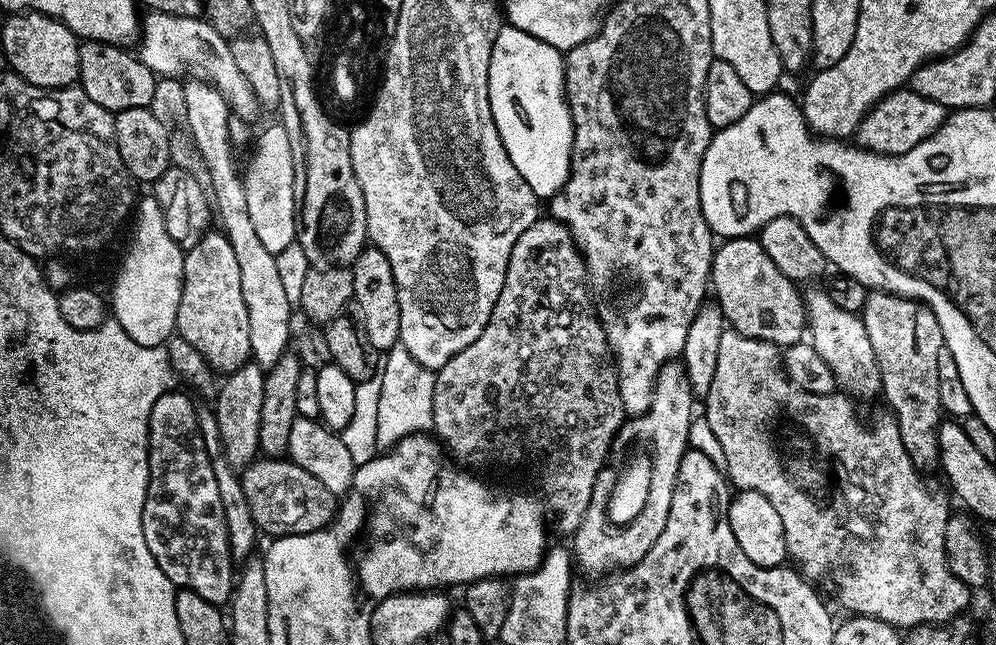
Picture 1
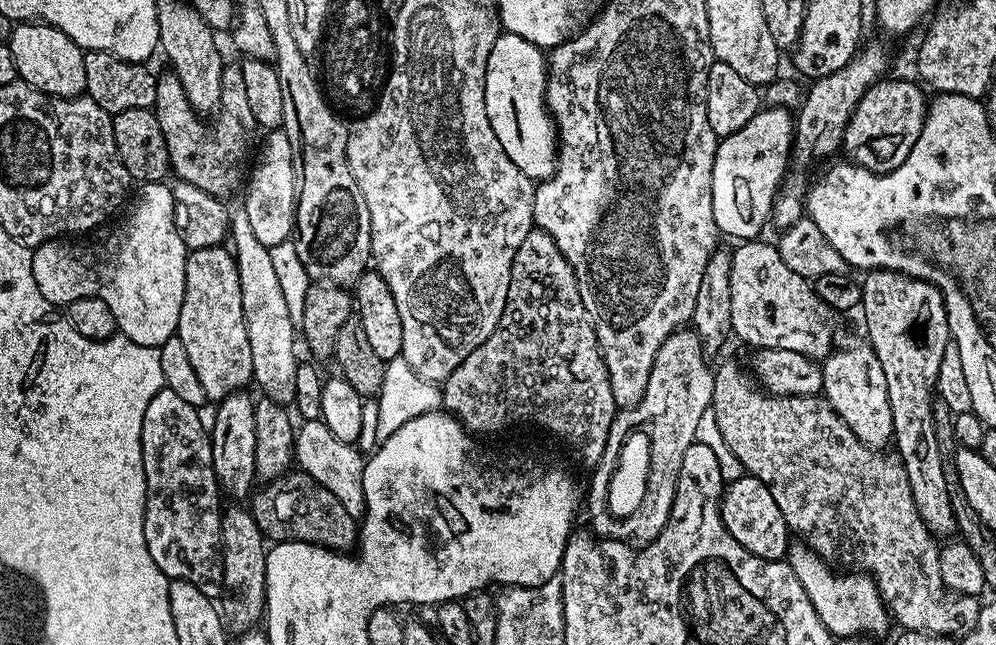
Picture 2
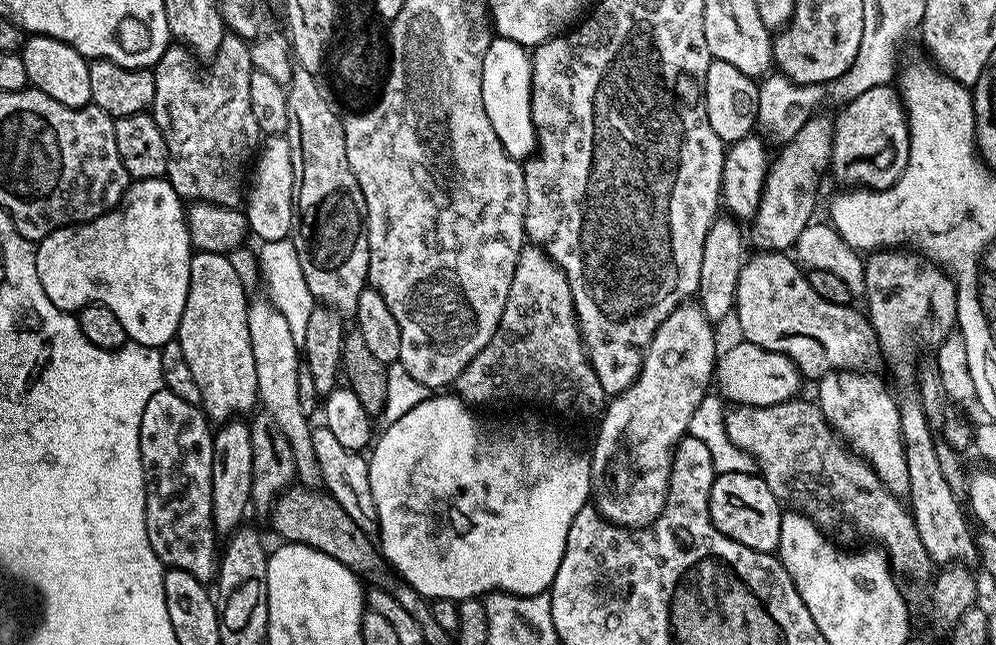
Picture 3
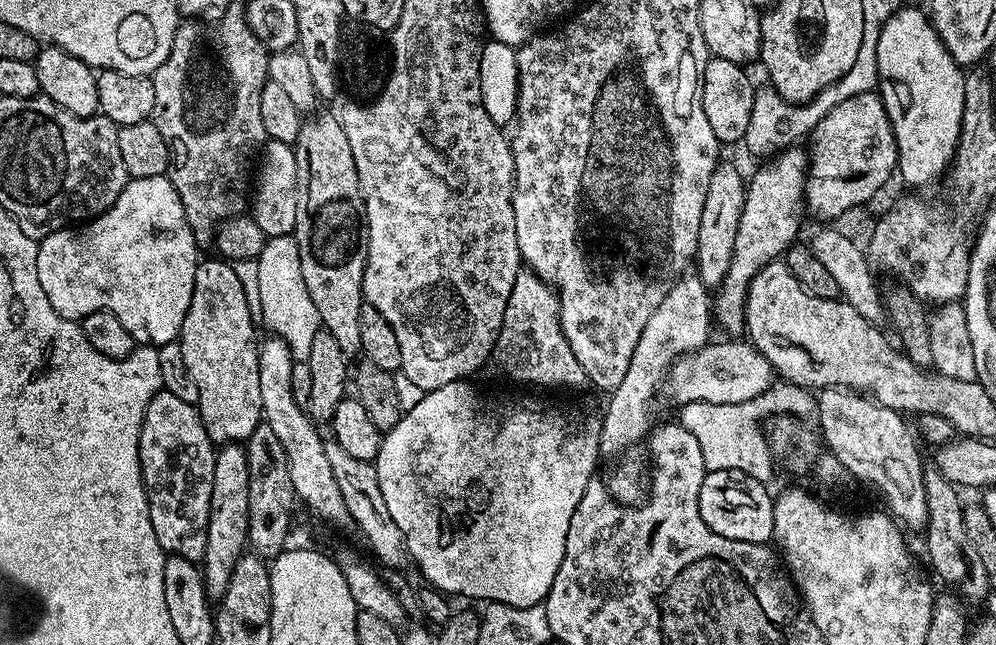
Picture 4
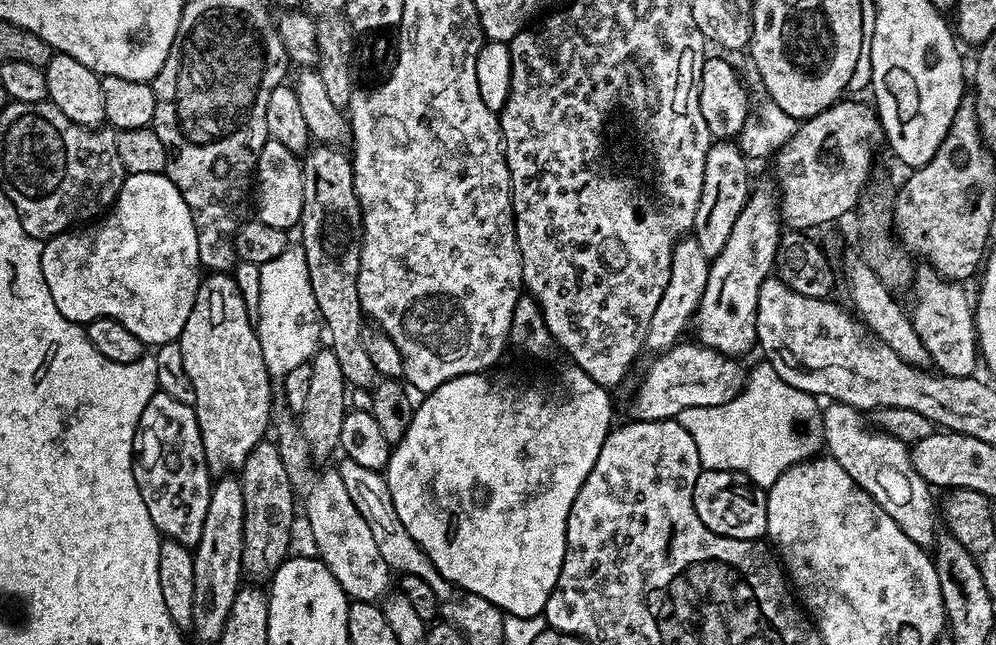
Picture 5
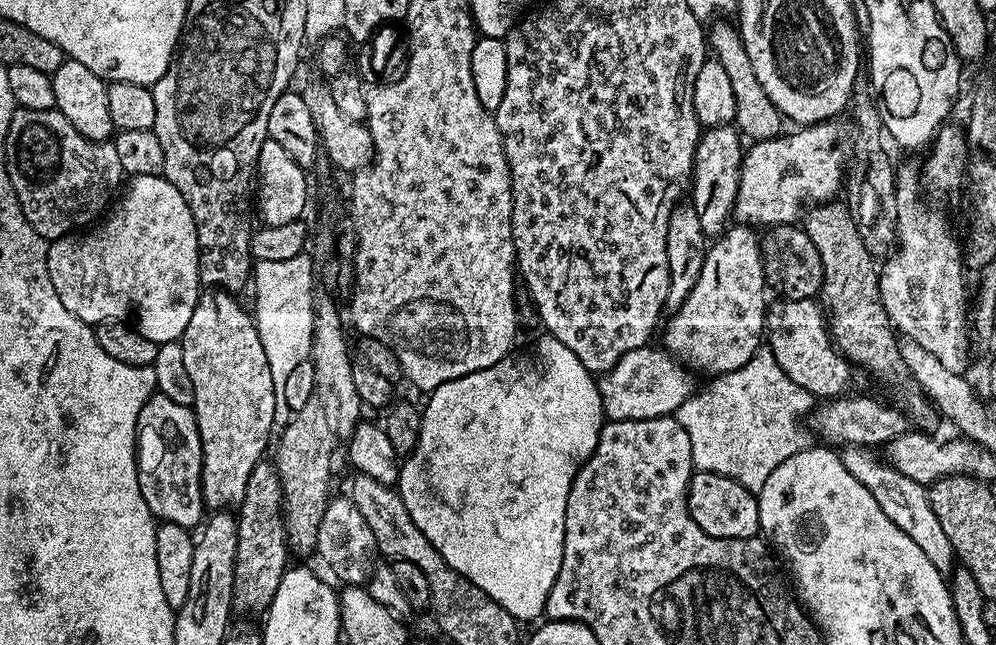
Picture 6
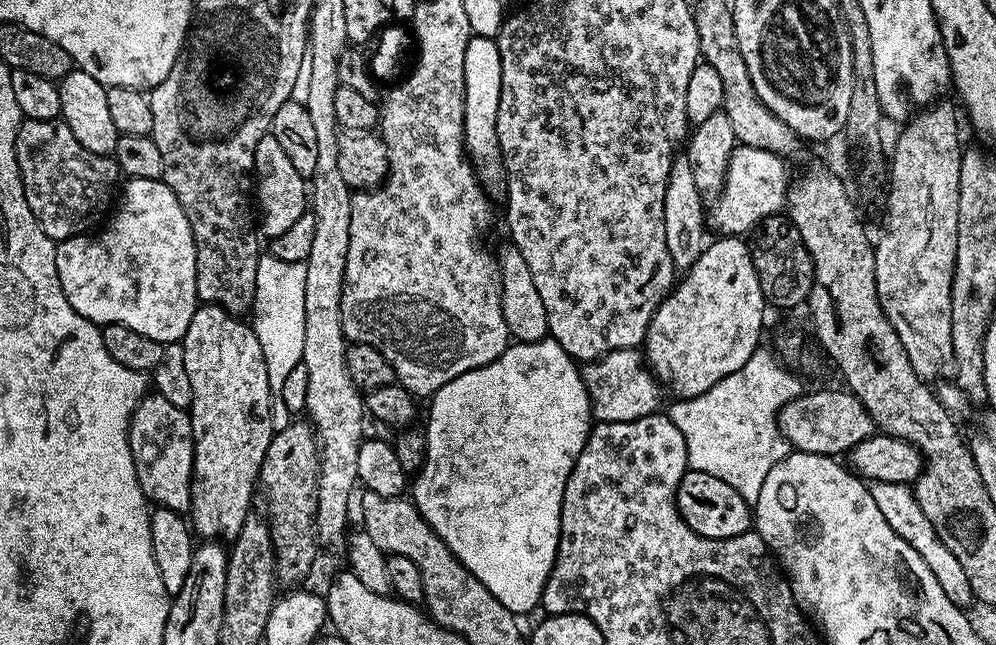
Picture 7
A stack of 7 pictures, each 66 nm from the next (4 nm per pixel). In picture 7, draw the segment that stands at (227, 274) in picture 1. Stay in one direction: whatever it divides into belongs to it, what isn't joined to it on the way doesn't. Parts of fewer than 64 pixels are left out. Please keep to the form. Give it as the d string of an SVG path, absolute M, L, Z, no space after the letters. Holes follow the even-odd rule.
M201 303L197 307L182 343L190 386L194 386L190 415L196 453L192 467L190 524L197 537L223 538L231 542L238 530L242 530L242 522L246 522L249 512L253 511L252 491L257 491L262 458L266 458L266 450L274 435L270 374L266 374L266 358L251 323L230 315L216 304Z

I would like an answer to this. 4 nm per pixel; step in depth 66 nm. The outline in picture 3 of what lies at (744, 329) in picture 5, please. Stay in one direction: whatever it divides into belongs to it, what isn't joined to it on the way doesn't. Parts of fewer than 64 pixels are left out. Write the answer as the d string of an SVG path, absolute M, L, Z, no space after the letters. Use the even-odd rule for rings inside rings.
M805 119L804 125L794 135L792 141L779 149L780 157L771 161L764 177L764 192L760 196L760 205L754 217L756 224L756 244L760 250L788 250L795 245L805 227L813 219L812 211L816 208L816 183L820 180L820 171L829 167L832 158L832 137L834 124L829 120Z

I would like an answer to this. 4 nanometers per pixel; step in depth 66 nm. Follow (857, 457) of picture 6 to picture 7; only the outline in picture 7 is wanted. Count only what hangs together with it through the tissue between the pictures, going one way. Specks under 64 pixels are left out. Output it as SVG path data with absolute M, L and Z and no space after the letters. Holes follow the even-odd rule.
M873 483L871 489L874 502L878 506L878 510L882 510L882 518L886 518L890 530L894 530L894 534L898 534L898 538L902 538L902 542L906 542L914 550L918 550L922 562L926 566L930 566L930 574L934 574L934 578L938 578L938 586L942 586L946 598L950 598L950 602L954 602L960 608L967 609L968 603L973 603L974 600L970 582L966 578L966 573L962 571L958 558L954 558L954 554L950 550L946 550L946 546L940 541L938 534L934 534L934 526L930 526L930 518L926 518L926 514L922 514L922 506L918 506L915 491L907 484Z

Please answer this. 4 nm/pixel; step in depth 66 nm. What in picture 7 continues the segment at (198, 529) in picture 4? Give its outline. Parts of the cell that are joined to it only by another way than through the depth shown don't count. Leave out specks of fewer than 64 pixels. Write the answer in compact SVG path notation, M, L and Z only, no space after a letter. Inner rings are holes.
M145 395L128 424L128 441L132 467L136 471L138 486L144 492L144 499L157 508L187 513L192 506L192 467L196 453L191 415L185 409L166 402L166 398Z

